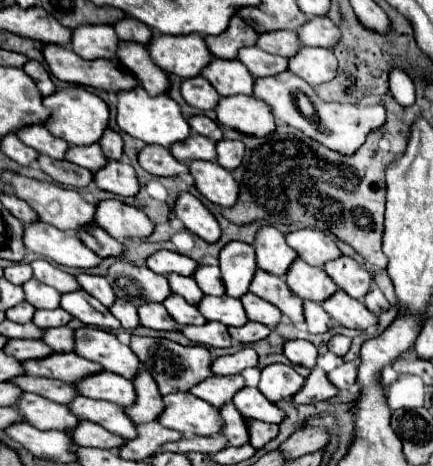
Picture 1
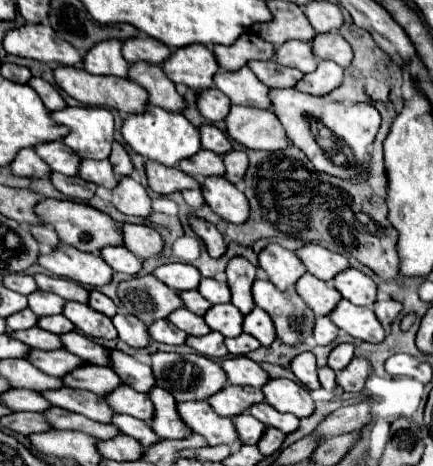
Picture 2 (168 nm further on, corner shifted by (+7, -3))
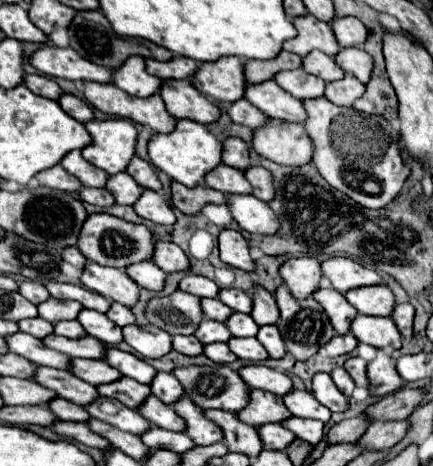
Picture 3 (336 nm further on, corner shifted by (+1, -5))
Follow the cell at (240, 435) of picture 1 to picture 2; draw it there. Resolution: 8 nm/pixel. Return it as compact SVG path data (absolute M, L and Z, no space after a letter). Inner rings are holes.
M249 412L239 414L237 418L233 418L233 422L237 426L237 434L239 434L243 444L257 444L259 438L267 430L267 426L263 422L259 422L255 416L251 416Z

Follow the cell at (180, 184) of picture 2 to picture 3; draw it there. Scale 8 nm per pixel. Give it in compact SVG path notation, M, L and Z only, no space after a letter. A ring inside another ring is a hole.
M171 184L171 204L183 214L197 214L205 204L225 204L225 194L199 184L199 188L187 188L185 184Z

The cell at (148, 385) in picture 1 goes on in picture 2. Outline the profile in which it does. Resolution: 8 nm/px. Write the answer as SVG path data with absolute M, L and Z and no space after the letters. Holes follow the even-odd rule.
M155 386L149 396L153 398L155 404L155 418L151 422L151 428L161 436L161 438L189 438L193 432L185 426L185 422L181 420L179 412L177 412L177 402L173 398L173 394L169 394L167 390Z

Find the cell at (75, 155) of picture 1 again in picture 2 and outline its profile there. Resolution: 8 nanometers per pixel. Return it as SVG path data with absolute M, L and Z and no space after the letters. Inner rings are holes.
M83 160L81 162L81 170L79 176L87 182L93 182L97 186L105 186L105 188L115 188L119 184L119 176L115 176L113 166L109 160Z

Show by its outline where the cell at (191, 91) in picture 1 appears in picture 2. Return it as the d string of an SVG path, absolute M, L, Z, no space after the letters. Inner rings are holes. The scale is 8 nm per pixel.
M213 88L213 90L205 90L199 94L197 106L209 122L219 122L219 120L225 120L225 116L229 114L231 100L221 90Z

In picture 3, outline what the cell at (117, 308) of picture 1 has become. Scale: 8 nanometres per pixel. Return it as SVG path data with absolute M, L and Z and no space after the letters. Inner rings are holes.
M129 324L123 328L125 342L145 358L161 358L171 352L171 336L159 328Z

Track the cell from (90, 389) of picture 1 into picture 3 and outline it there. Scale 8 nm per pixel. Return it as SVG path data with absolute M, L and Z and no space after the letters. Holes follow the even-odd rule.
M149 396L139 408L137 412L147 418L151 424L159 426L159 428L165 428L165 430L173 430L173 432L181 432L185 428L183 420L175 414L173 406L167 406L163 404L157 396Z

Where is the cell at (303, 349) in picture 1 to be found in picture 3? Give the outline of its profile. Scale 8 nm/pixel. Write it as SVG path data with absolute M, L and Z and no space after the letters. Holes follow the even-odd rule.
M317 372L313 376L313 384L311 384L311 392L313 396L327 406L331 412L343 412L347 408L347 398L339 392L339 388L333 384L331 376L325 372Z

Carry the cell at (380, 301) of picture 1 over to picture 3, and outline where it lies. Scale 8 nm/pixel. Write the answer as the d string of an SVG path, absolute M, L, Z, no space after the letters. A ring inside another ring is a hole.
M397 304L395 312L391 314L391 320L397 324L405 342L409 342L413 336L413 314L415 314L415 310L411 304Z

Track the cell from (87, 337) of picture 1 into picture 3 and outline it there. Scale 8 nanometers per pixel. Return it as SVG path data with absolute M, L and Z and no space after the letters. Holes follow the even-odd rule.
M157 372L155 380L149 386L151 386L151 392L165 404L173 404L183 396L183 388L171 372Z

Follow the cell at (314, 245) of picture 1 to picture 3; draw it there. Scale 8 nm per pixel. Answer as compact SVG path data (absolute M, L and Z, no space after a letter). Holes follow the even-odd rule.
M333 256L331 260L325 260L321 264L321 272L323 272L323 278L327 278L329 284L343 294L351 288L383 284L383 280L373 270L363 268L355 260L343 258L343 256Z

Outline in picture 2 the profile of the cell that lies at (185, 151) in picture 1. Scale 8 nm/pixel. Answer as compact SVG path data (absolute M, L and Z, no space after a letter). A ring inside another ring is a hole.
M201 150L201 154L181 162L179 168L189 176L225 176L223 158L211 150Z

